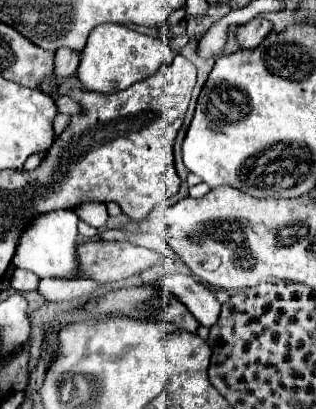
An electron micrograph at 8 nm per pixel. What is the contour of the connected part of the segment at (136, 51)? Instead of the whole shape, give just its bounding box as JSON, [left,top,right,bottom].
[76,24,172,94]

